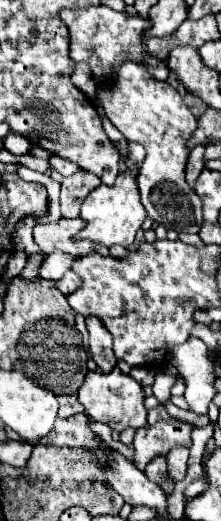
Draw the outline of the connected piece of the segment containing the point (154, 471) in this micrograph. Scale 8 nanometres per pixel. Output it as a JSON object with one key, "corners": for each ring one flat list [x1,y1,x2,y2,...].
{"corners":[[159,458,159,460,153,460,147,468,145,468,145,474,149,480,155,480,155,482,171,482,171,478,167,476,167,470,165,470,165,458]]}

